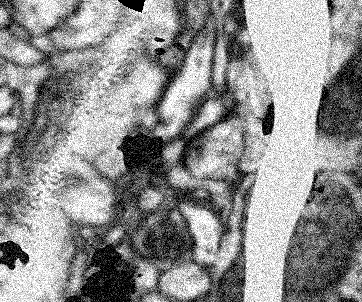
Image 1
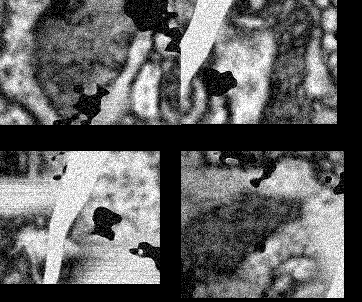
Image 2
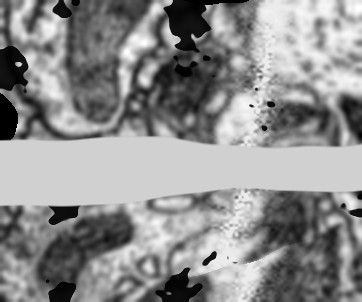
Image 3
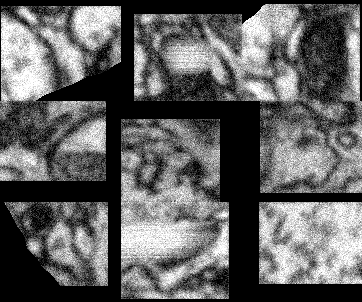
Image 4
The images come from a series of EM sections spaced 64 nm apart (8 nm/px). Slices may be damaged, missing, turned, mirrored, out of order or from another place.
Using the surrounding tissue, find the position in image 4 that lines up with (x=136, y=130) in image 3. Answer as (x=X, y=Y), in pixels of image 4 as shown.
(x=41, y=175)

